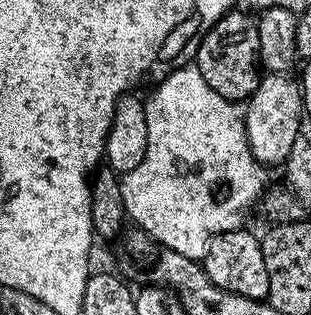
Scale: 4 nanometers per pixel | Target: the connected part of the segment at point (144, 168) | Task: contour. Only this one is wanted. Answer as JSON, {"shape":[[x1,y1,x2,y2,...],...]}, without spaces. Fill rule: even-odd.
{"shape":[[190,63,181,69,176,69,174,73,167,75,162,81,156,82,153,91,154,93,150,97,146,96,144,98,145,114,147,115,147,155,143,155,143,163,139,163,139,167,135,167,135,171,131,171,121,177,125,216,136,228,142,229,152,241,157,241,160,245,167,247,171,251,179,251,179,255,187,255,187,259,200,262,207,251,209,240,215,235,226,233,232,229,242,228,244,221,241,220,244,219,245,212,257,200,258,204,266,196,267,188,265,189,265,184,269,181,270,170,266,166,260,165,255,159,255,155,251,155,251,147,247,143,245,105,239,101,223,99,223,95,219,95,219,91,214,91,208,85,207,79,203,79,203,75,197,70,196,64]]}

